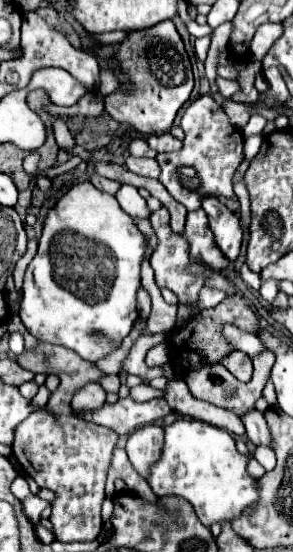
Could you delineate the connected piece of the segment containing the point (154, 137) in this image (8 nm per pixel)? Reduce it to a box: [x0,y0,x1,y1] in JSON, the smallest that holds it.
[147,132,183,152]

